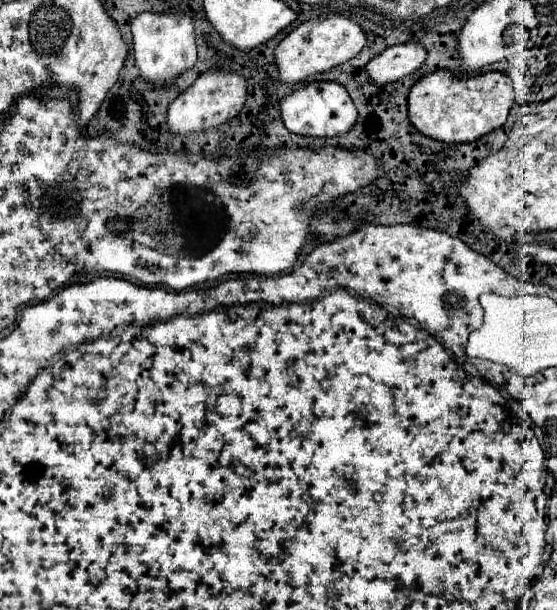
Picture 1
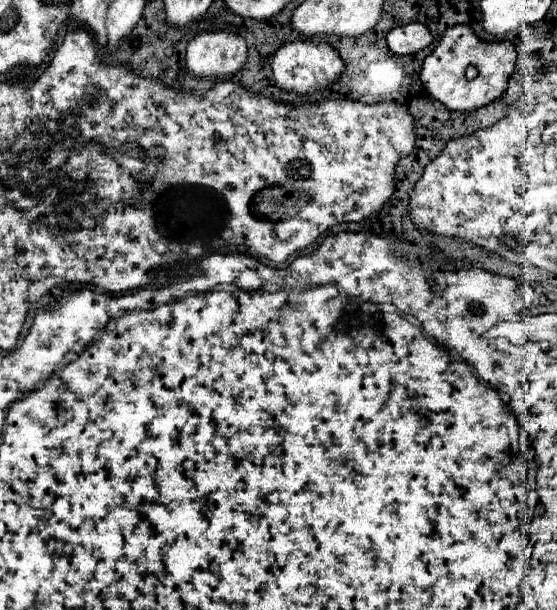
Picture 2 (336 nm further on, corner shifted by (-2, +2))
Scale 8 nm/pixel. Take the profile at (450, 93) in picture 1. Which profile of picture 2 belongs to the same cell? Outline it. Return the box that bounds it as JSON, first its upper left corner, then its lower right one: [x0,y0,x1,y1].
[420,24,516,112]

